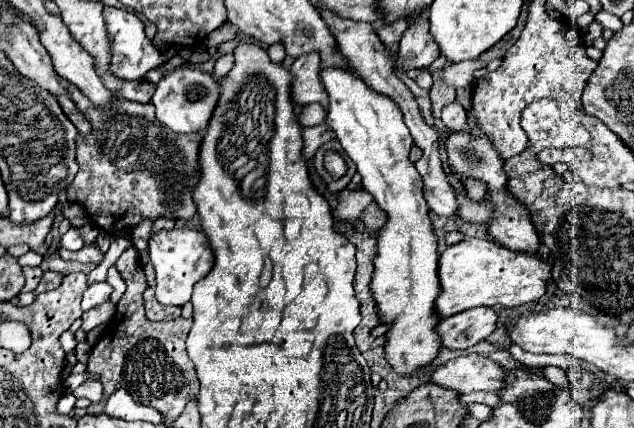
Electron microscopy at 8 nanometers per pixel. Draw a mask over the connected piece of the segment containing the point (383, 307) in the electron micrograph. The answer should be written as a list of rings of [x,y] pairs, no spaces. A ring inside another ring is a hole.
[[[325,69],[321,73],[323,87],[329,97],[329,113],[325,117],[325,123],[335,131],[335,137],[339,139],[341,147],[345,149],[347,157],[357,165],[357,173],[361,175],[363,189],[369,191],[375,197],[377,207],[387,215],[387,221],[383,227],[377,229],[377,253],[373,259],[373,279],[371,279],[371,295],[377,305],[379,323],[389,325],[385,333],[385,361],[395,369],[395,373],[403,377],[411,377],[413,373],[421,371],[423,367],[431,365],[431,361],[437,357],[441,345],[441,339],[435,331],[437,323],[441,321],[435,311],[435,299],[441,293],[441,285],[437,279],[437,237],[433,233],[429,207],[423,197],[423,181],[417,173],[415,165],[409,161],[409,151],[413,145],[413,139],[409,135],[409,129],[403,123],[403,115],[399,107],[385,95],[375,93],[369,89],[361,77],[357,77],[351,71],[343,69]]]

